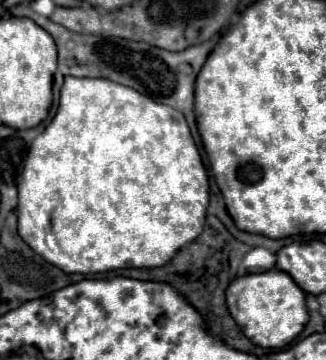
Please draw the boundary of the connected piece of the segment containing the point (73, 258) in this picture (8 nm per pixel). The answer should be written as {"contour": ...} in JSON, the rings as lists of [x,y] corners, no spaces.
{"contour":[[[65,77],[57,113],[33,141],[17,189],[19,237],[65,273],[161,267],[203,231],[209,205],[209,179],[183,113],[109,79]]]}

